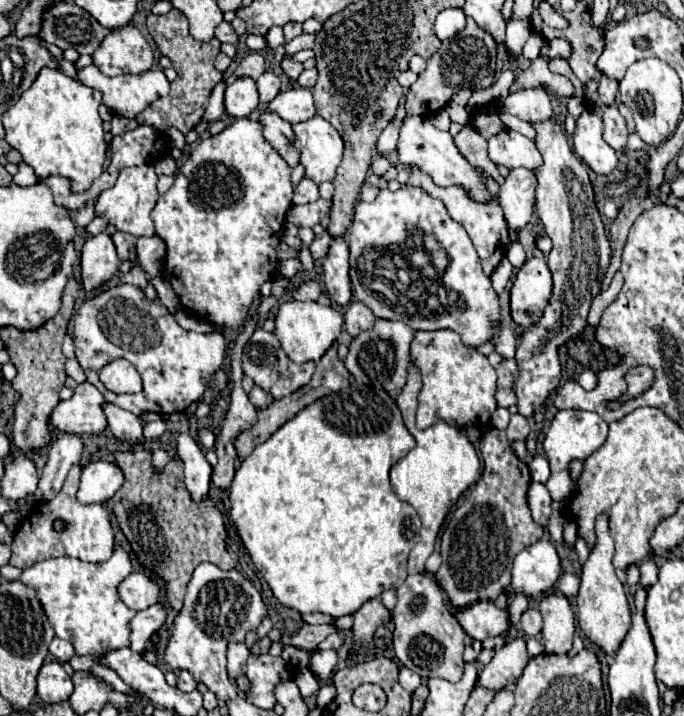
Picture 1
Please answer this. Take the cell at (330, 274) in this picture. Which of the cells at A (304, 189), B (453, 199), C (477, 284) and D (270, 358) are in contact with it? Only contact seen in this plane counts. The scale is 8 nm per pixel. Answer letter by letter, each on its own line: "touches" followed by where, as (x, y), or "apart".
A: apart
B: apart
C: touches (348, 268)
D: apart

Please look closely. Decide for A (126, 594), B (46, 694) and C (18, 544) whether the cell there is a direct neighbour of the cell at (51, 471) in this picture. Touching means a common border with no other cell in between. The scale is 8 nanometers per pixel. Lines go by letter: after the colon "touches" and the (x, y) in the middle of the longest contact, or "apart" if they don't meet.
A: apart
B: apart
C: touches (61, 486)

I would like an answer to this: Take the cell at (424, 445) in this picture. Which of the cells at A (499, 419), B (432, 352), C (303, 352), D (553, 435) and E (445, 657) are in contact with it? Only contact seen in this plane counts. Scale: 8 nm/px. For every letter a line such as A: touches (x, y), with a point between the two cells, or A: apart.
A: apart
B: touches (416, 406)
C: apart
D: apart
E: touches (415, 573)

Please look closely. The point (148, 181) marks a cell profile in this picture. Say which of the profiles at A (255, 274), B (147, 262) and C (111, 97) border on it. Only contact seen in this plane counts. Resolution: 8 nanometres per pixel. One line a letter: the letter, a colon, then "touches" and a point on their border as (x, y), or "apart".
A: touches (151, 216)
B: touches (146, 235)
C: apart

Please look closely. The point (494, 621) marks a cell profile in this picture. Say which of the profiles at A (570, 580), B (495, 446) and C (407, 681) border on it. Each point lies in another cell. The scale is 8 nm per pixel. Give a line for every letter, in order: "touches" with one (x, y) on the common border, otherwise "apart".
A: apart
B: touches (475, 601)
C: apart

